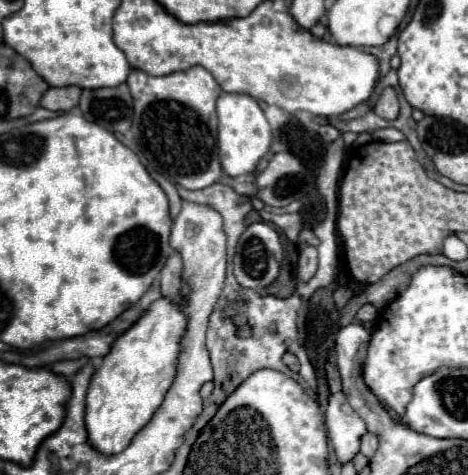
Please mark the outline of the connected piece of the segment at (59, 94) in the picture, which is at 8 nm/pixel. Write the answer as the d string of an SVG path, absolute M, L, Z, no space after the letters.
M64 86L64 88L48 88L44 96L40 98L40 106L54 110L54 112L68 112L74 106L78 106L80 100L80 88L78 86Z

